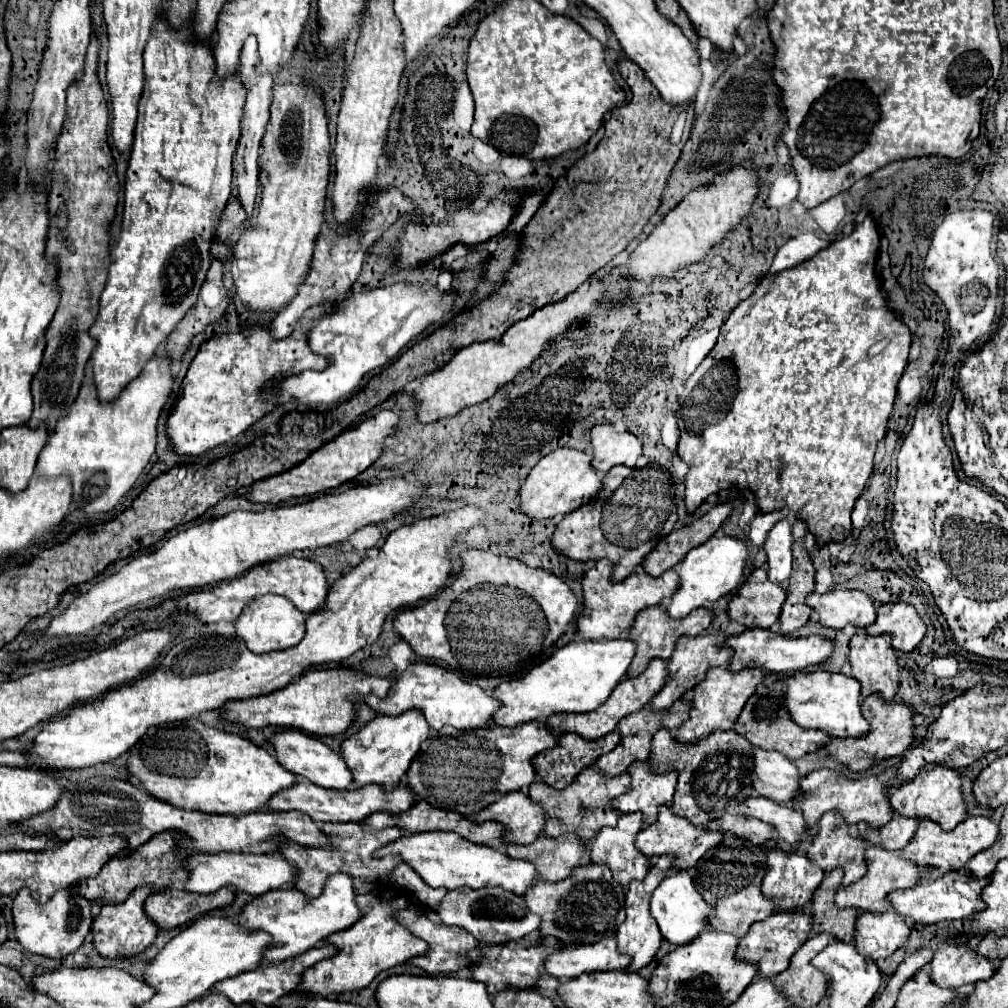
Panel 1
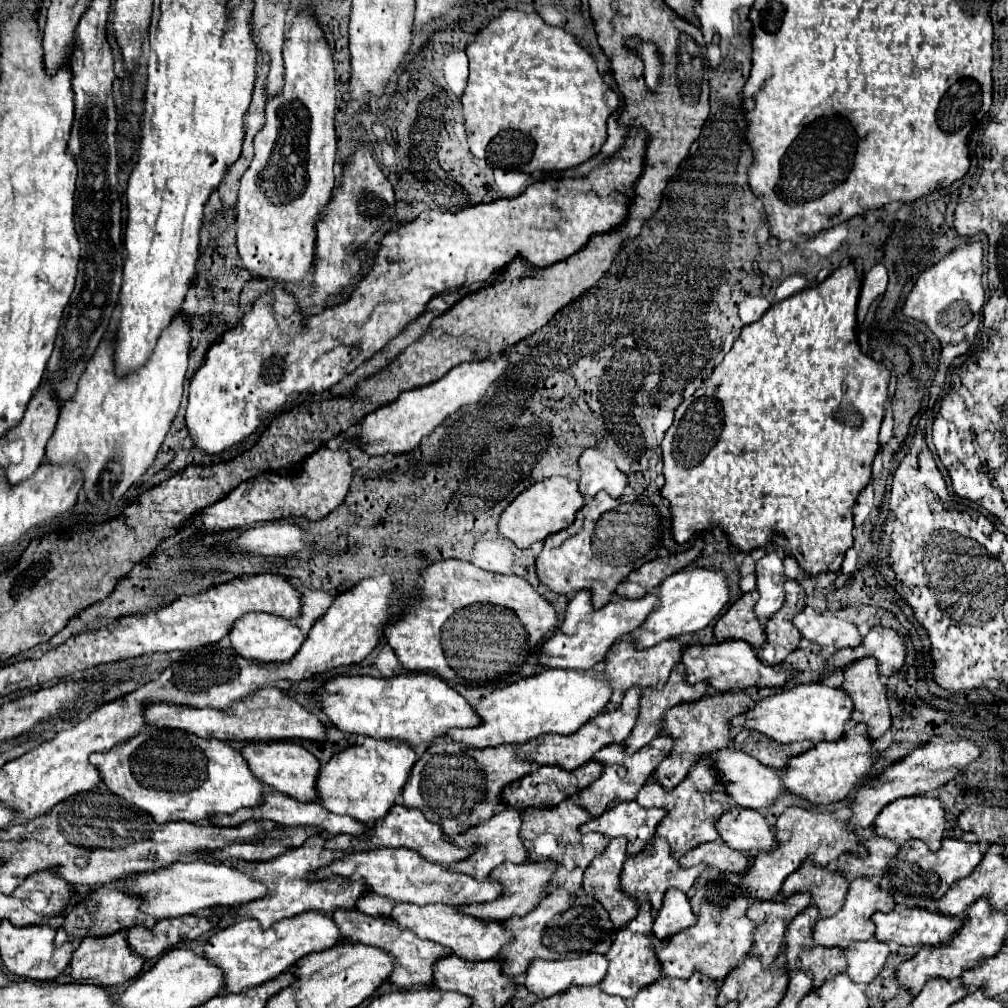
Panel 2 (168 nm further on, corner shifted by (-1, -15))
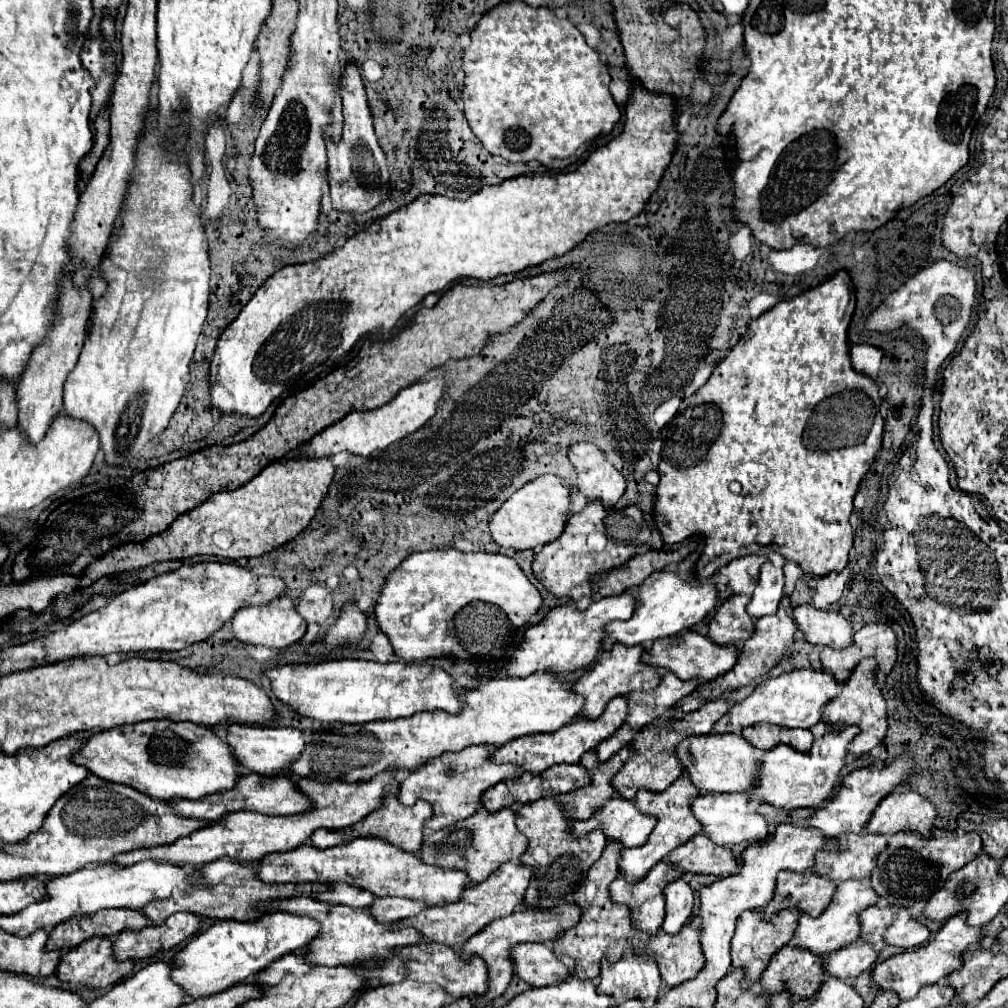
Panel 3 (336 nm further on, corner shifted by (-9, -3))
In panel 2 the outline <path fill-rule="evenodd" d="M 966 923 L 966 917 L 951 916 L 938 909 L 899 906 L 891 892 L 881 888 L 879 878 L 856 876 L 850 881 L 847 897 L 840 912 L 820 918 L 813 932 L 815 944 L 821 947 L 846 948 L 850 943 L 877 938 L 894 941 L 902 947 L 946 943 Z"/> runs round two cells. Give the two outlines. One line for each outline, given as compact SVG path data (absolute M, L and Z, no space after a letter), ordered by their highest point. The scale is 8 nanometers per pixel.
M856 876L850 881L847 897L840 912L826 918L820 918L813 932L815 944L821 947L839 946L846 948L850 943L872 940L876 934L876 926L871 916L875 912L892 912L899 905L891 892L881 888L879 878Z
M898 906L892 912L875 912L871 919L876 926L875 938L887 943L892 940L902 947L946 943L955 934L958 934L959 928L966 923L966 917L964 916L947 915L947 913L938 911L938 909L931 911L927 908L908 908L904 906Z

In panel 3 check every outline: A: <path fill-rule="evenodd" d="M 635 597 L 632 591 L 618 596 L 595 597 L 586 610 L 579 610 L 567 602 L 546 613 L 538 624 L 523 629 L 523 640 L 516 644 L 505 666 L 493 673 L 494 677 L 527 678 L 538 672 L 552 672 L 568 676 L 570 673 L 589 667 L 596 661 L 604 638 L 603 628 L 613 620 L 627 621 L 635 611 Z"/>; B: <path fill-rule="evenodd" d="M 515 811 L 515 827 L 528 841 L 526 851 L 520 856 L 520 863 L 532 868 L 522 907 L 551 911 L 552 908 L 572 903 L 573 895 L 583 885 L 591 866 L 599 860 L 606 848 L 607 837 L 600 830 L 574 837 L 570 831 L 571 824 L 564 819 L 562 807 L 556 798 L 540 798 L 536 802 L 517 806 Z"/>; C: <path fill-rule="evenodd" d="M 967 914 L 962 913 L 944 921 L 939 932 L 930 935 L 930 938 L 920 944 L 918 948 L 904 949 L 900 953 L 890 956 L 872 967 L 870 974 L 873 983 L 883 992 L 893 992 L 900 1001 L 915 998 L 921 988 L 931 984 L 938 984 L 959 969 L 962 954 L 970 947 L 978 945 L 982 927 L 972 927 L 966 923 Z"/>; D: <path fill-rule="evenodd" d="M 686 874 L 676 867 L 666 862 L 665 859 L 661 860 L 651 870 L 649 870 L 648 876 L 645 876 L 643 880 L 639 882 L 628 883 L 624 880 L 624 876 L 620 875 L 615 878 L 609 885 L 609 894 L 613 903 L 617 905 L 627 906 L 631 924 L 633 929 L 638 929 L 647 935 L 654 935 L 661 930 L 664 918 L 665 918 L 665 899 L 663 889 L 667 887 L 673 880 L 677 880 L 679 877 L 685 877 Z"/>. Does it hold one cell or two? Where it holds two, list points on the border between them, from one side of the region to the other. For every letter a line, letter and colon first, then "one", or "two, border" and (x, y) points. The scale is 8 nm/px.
A: one
B: one
C: one
D: one

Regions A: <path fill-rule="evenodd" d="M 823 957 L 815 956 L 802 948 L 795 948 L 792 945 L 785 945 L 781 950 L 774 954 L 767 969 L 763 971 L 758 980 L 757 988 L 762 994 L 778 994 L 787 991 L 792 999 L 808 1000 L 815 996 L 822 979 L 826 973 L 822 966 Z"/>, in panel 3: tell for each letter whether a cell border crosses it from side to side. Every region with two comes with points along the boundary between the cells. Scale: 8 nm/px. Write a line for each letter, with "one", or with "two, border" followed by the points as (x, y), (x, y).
A: one

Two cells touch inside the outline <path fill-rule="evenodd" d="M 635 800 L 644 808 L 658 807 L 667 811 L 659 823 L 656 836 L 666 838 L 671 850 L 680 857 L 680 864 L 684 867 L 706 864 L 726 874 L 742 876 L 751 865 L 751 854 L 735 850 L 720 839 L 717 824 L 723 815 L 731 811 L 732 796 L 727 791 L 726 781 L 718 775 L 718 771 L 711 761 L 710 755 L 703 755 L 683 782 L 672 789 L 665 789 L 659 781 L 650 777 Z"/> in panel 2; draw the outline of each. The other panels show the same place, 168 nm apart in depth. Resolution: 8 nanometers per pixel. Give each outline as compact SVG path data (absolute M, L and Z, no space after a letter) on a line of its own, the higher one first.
M703 755L699 762L691 767L685 780L675 788L665 789L653 776L650 777L650 781L643 785L635 800L644 808L658 807L667 811L659 823L656 836L666 838L677 857L699 844L720 839L717 824L733 806L726 781L718 775L710 755Z
M717 839L713 842L699 844L682 854L680 864L684 867L691 867L704 863L728 875L734 873L742 876L750 869L751 858L751 854L735 850L725 844L722 839Z

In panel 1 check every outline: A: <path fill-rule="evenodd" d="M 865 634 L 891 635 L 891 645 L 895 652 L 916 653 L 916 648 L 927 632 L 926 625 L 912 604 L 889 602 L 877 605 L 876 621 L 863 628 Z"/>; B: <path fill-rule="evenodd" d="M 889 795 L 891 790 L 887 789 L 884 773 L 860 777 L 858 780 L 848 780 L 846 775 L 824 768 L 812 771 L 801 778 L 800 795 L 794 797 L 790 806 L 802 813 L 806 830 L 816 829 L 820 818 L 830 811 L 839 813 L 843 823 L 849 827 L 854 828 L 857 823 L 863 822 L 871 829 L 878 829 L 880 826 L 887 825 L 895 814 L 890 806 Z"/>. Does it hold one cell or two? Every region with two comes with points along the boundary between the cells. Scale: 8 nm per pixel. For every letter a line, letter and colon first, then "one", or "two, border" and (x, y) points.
A: one
B: one

